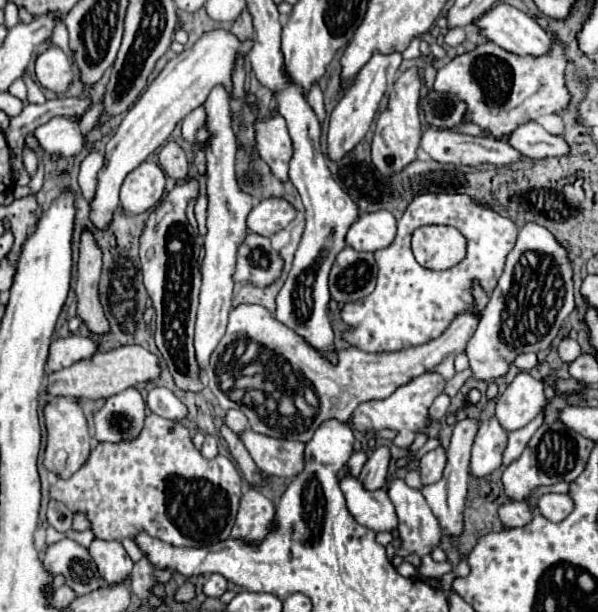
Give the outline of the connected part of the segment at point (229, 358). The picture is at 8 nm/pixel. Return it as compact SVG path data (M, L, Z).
M239 304L235 308L231 308L227 332L225 332L223 340L219 340L217 348L213 350L213 354L209 358L209 366L207 366L209 388L223 410L239 408L247 416L249 426L255 432L267 434L273 438L291 438L291 440L309 442L313 438L315 430L325 420L335 418L339 422L347 422L351 418L355 406L359 406L361 402L367 402L367 400L383 400L383 398L391 396L397 386L407 384L411 378L415 378L419 374L437 372L445 380L451 380L455 376L453 358L465 350L469 338L475 332L477 322L479 320L475 316L471 316L469 312L459 314L459 318L455 318L451 322L451 326L437 340L431 340L423 346L415 346L415 348L407 348L407 350L399 350L399 352L391 352L391 354L367 354L357 348L343 348L343 350L337 350L337 364L331 364L331 360L323 352L319 352L297 332L293 332L291 328L287 328L279 320L275 320L275 316L267 308L263 308L259 304Z

